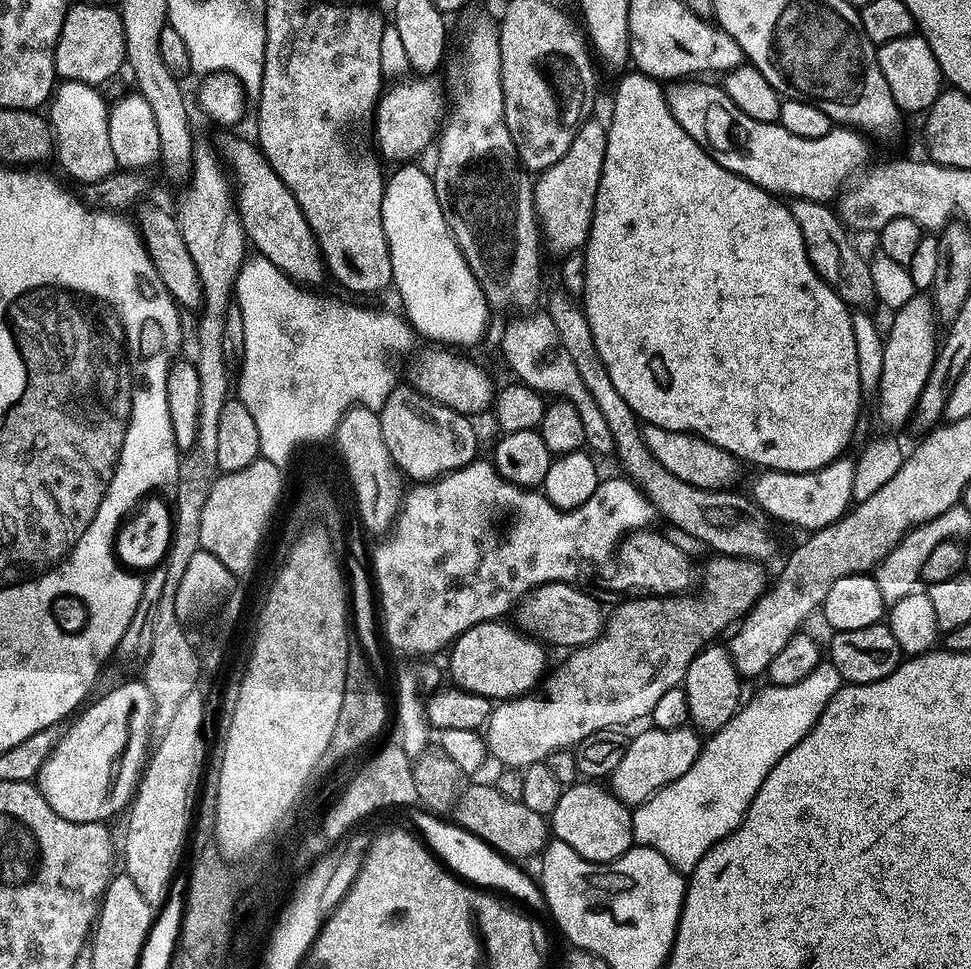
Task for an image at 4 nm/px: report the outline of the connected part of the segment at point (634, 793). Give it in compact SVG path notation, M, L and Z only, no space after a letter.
M655 726L649 729L649 732L642 733L629 748L627 745L626 751L621 755L620 762L610 777L612 795L629 810L641 808L655 792L682 778L682 774L686 774L688 768L700 756L702 736L695 727L687 726L674 729L672 732L664 732Z

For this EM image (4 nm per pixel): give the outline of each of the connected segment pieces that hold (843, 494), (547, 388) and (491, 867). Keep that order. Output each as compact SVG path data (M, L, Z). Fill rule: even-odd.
M837 462L821 472L811 472L809 476L799 476L793 472L761 471L752 480L751 499L758 505L765 517L773 516L784 524L805 528L805 533L817 532L819 528L833 524L849 515L854 504L852 491L856 469L850 463ZM760 503L760 505L758 504Z
M544 310L530 318L509 326L503 340L502 350L515 378L524 388L537 394L556 392L564 397L572 388L586 384L567 352L559 346L560 333L549 311Z
M423 815L424 816L420 816L416 820L417 826L420 827L421 833L419 832L419 835L426 841L427 847L431 849L461 881L467 882L469 885L475 886L480 890L488 890L484 888L497 888L500 892L521 892L524 896L531 894L532 884L516 869L519 867L517 867L515 863L505 859L503 855L492 848L486 841L481 840L480 837L474 835L474 833L460 828L456 823L441 818L439 815Z

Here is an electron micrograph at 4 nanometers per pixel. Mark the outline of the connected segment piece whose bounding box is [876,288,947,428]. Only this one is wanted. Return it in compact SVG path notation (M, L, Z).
M934 288L930 295L917 294L905 308L895 313L896 326L892 330L892 337L888 336L884 344L884 369L881 371L878 391L880 405L876 408L876 416L884 428L907 425L912 420L908 408L912 408L912 404L919 406L923 394L920 384L926 386L940 346L940 340L936 338L937 305L946 301L947 297L934 301L938 295L940 293Z

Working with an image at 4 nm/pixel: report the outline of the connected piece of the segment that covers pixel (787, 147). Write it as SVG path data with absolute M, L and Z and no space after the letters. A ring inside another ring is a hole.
M778 122L778 130L768 132L768 146L754 146L750 154L742 154L738 160L750 160L748 180L767 192L788 198L800 192L797 200L807 200L809 196L831 196L836 200L845 187L844 182L859 168L867 166L867 143L869 141L861 133L843 126L837 127L826 138L807 140L790 134L790 130Z

